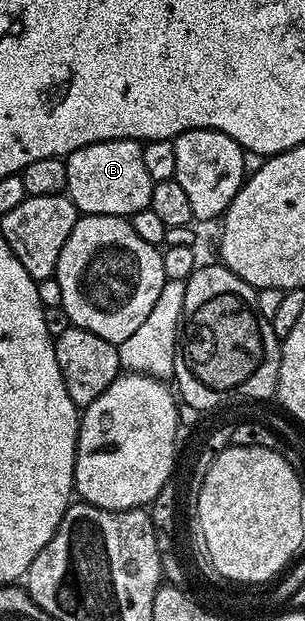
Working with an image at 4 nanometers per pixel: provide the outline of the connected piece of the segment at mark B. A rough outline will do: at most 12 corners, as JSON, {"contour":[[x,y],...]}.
{"contour":[[109,139],[65,156],[82,215],[145,211],[143,144]]}

